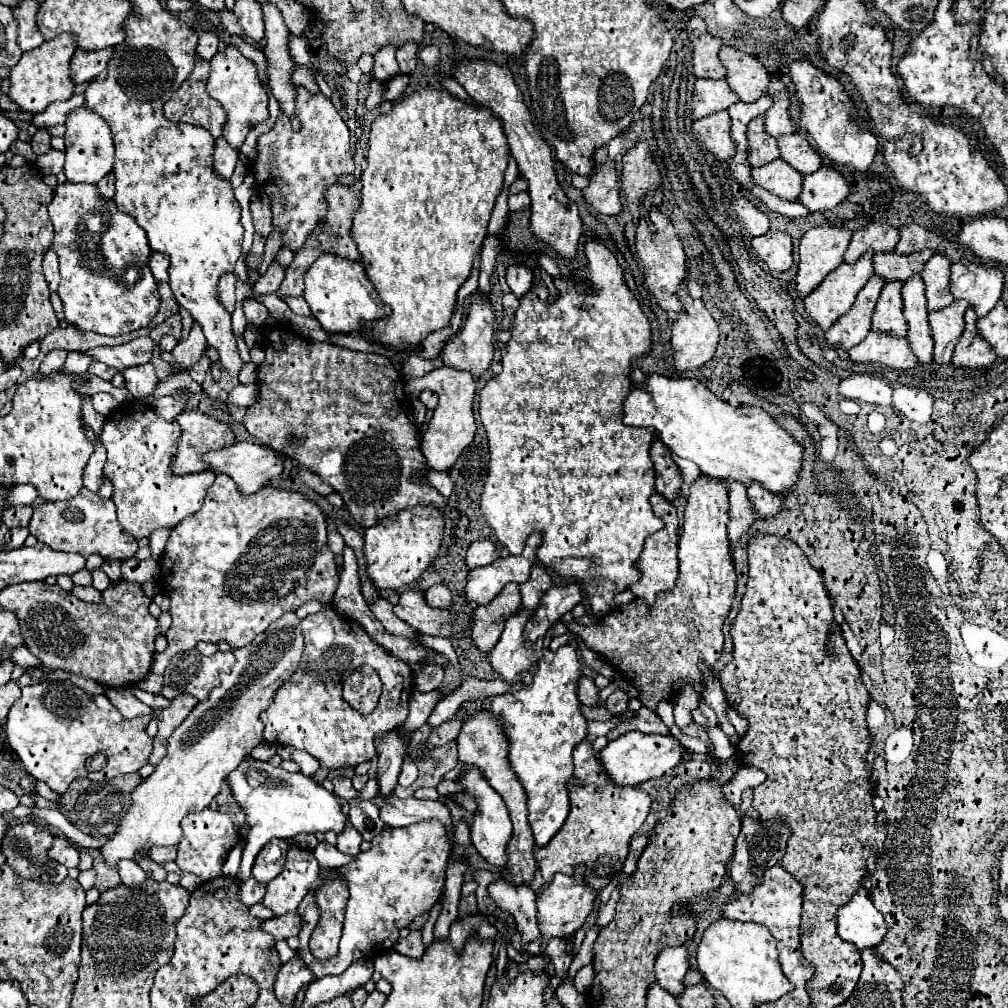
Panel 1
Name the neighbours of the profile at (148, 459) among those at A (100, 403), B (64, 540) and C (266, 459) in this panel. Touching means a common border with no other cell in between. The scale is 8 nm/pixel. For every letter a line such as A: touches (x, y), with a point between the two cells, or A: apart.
A: touches (113, 410)
B: touches (119, 524)
C: touches (211, 471)

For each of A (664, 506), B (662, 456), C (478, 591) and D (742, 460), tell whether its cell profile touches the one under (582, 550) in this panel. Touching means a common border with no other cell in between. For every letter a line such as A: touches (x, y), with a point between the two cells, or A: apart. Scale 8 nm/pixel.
A: touches (647, 536)
B: touches (652, 463)
C: touches (525, 544)
D: touches (634, 425)

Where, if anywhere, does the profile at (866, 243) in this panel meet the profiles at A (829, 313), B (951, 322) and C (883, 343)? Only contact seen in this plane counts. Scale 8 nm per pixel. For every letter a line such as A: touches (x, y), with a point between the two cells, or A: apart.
A: touches (859, 258)
B: apart
C: apart

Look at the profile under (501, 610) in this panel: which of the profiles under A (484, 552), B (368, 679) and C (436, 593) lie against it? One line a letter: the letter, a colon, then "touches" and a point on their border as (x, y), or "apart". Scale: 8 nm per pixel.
A: apart
B: apart
C: apart

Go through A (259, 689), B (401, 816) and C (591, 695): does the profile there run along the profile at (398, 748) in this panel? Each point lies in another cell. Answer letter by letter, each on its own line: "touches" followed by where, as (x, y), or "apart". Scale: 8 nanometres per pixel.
A: apart
B: touches (385, 797)
C: apart

